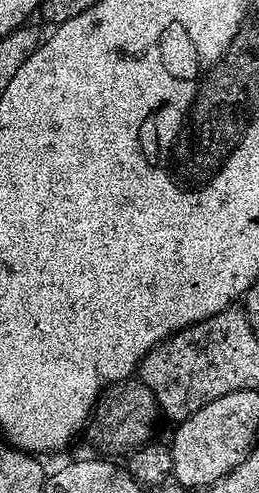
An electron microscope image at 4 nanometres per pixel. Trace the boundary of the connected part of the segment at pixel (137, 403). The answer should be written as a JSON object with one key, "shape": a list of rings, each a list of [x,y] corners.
{"shape":[[[122,382],[110,384],[97,401],[93,415],[90,416],[87,425],[87,437],[98,448],[98,453],[109,458],[117,458],[117,455],[128,454],[134,448],[142,448],[144,444],[154,439],[153,427],[157,424],[159,409],[155,402],[155,396],[147,386],[140,382]]]}

